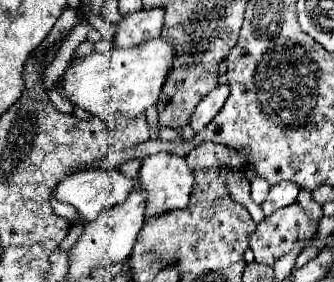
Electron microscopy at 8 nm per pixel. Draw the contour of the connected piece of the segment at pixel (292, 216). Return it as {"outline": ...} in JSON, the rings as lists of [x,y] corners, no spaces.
{"outline":[[[290,204],[276,210],[272,216],[266,216],[258,224],[250,236],[250,248],[256,262],[272,266],[282,254],[292,250],[294,242],[302,240],[308,244],[316,230],[318,224],[310,224],[308,216],[304,216],[304,210],[298,204]]]}

